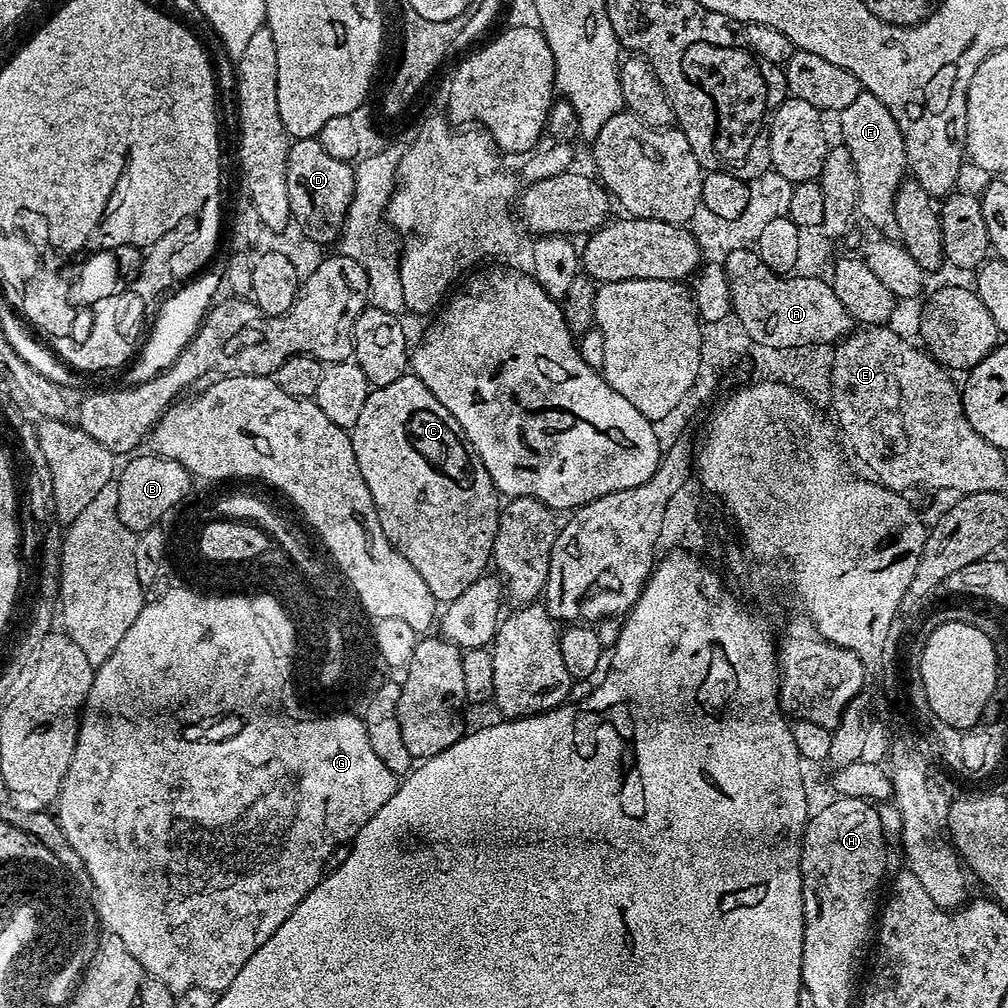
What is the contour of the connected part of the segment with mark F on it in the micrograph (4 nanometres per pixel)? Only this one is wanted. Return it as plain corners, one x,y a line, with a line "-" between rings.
861,90
858,98
854,98
854,102
850,102
850,106
846,106
838,113
840,120
840,132
842,135
842,143
848,147
850,154
854,158
854,166
858,170
858,209
859,219
864,219
872,228
877,228
877,233
890,234
896,232
896,219
894,218
894,198
900,183
906,179
906,161
904,159
904,139
898,130
898,122
894,122
894,118
890,114
890,110
886,110
886,106
882,106
882,102
878,102
878,98
874,98
874,94

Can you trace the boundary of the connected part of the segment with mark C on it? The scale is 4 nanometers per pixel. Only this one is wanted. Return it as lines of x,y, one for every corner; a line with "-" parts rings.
406,374
402,378
398,378
398,382
390,382
390,386
372,388
369,391
366,406
362,406
362,415
355,426
350,429
350,435
354,454
358,458
358,468
362,470
362,476
366,478
366,486
370,490
370,496
374,498
374,506
378,510
378,522
382,526
386,538
398,550
398,554
402,554
402,558
406,558
406,562
410,562
410,566
414,566
414,570
418,570
418,574
422,574
422,582
426,582
426,586
430,586
430,594
436,601
449,602
458,598
471,583
485,575
487,568
484,567
489,567
490,561
493,559
492,547
498,532
502,509
502,500
497,493
496,483
490,478
482,458
478,458
466,430
462,430
462,426
458,426
458,418
454,418
454,414
450,414
450,410
446,410
446,406
442,406
442,402
438,402
438,398
434,398
434,394
430,394
428,387
417,376

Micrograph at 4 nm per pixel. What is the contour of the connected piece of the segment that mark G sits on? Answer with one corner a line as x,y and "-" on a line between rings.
175,586
169,587
168,590
165,596
160,596
157,600
149,599
145,603
138,618
134,620
134,624
122,637
122,642
118,643
114,652
95,669
90,694
87,702
84,703
84,711
80,717
80,733
76,739
74,758
70,762
70,770
66,772
66,778
60,787
58,823
60,829
66,834
70,846
78,850
78,858
82,858
86,866
91,887
96,887
94,907
99,923
107,931
118,934
118,938
122,938
122,943
126,945
126,950
130,950
130,954
134,954
134,958
138,958
138,962
142,962
142,966
146,966
146,970
154,974
154,978
162,981
173,994
179,994
191,988
201,988
219,994
226,992
230,982
238,978
238,970
242,970
242,966
250,962
250,954
254,954
258,946
262,946
266,938
270,938
270,934
274,934
274,930
278,930
278,926
282,926
282,922
286,922
286,918
294,914
298,902
302,902
302,898
306,898
306,894
310,894
310,890
318,886
318,882
325,876
326,869
329,867
328,859
335,854
336,848
342,847
343,849
345,845
355,840
362,826
366,826
366,822
370,822
370,818
374,818
374,814
378,814
378,810
382,810
382,806
390,802
390,798
396,792
398,777
390,770
386,770
378,754
374,754
374,751
368,747
364,726
356,724
356,720
311,720
309,724
296,724
295,718
282,707
282,697
284,697
284,688
288,680
288,660
284,660
284,652
280,652
280,644
276,644
276,640
268,636
268,624
260,624
260,620
256,620
256,608
252,608
248,600
201,599
201,596
192,595
190,592
179,591

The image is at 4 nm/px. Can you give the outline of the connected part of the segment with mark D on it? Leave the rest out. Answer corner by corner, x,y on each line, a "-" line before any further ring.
293,139
290,154
286,158
286,190
290,190
292,216
302,224
302,230
314,243
327,246
331,240
336,242
341,239
344,222
348,217
348,211
352,209
352,199
356,193
356,173
349,161
333,158
328,151
322,150
319,139

